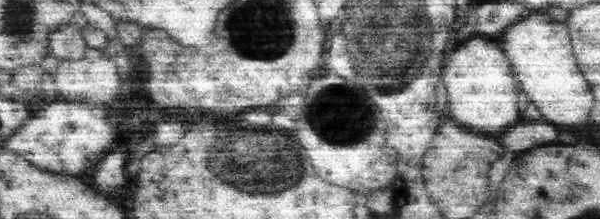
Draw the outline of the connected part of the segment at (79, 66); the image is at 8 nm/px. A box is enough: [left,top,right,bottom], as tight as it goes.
[54,47,120,106]

